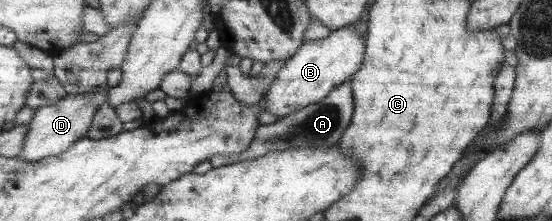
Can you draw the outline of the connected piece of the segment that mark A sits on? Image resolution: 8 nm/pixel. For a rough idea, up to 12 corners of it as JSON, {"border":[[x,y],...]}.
{"border":[[350,83],[316,104],[258,127],[247,151],[214,168],[265,153],[335,146],[354,110]]}

